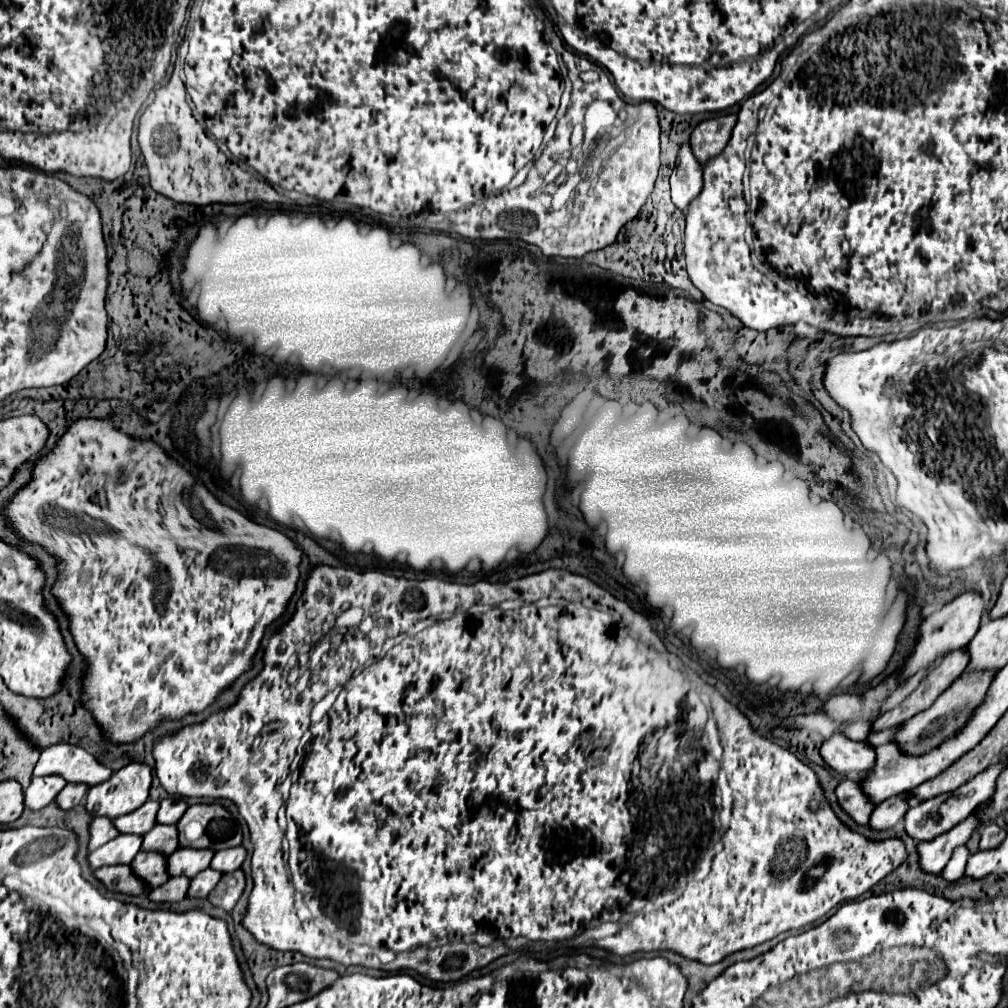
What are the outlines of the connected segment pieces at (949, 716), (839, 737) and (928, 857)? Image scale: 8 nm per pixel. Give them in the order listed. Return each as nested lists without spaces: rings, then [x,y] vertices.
[[[985,670],[985,672],[965,672],[961,674],[935,702],[933,706],[929,706],[925,712],[919,712],[917,716],[905,720],[905,724],[899,726],[897,734],[893,736],[893,742],[899,746],[899,750],[907,756],[925,756],[927,752],[935,750],[937,746],[941,746],[945,740],[957,736],[961,732],[961,728],[967,724],[967,720],[971,718],[973,710],[979,708],[985,702],[987,690],[969,690],[975,686],[983,686],[993,682],[995,674],[999,670]]]
[[[833,734],[821,746],[821,756],[829,768],[839,774],[865,772],[873,764],[873,748],[863,742],[853,742],[845,734]]]
[[[973,812],[967,820],[963,820],[961,824],[957,824],[949,832],[941,834],[937,840],[919,842],[917,852],[919,852],[921,870],[927,874],[939,874],[945,868],[945,864],[949,862],[953,850],[957,846],[965,844],[977,828],[979,828],[979,824],[977,824],[977,816]]]

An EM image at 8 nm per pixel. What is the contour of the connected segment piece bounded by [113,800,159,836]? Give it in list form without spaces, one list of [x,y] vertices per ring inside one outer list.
[[[147,800],[147,802],[145,802],[141,808],[137,808],[135,812],[129,812],[129,814],[119,816],[117,820],[113,820],[113,826],[115,826],[117,832],[121,832],[121,834],[145,836],[145,834],[155,826],[157,808],[159,808],[159,802]]]

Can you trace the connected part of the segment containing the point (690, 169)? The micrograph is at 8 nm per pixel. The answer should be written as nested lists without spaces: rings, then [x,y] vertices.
[[[689,142],[681,144],[677,154],[677,166],[671,174],[671,200],[685,212],[689,200],[693,200],[703,188],[703,166],[697,162]]]

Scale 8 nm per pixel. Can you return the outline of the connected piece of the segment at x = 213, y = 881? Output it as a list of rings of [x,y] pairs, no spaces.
[[[207,868],[205,872],[199,872],[191,884],[189,884],[189,890],[187,890],[187,898],[207,898],[209,892],[217,886],[221,874],[217,874],[215,870]]]

